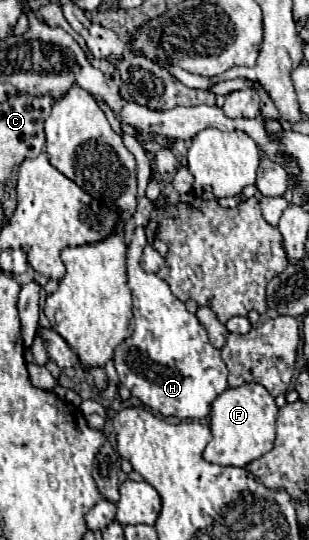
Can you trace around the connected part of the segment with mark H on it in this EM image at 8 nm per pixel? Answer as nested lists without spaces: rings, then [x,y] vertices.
[[[137,228],[127,250],[127,276],[133,292],[135,330],[115,348],[115,368],[119,380],[129,388],[129,392],[153,412],[181,420],[201,420],[209,414],[209,404],[227,390],[227,366],[221,360],[221,350],[209,342],[203,324],[171,294],[169,284],[159,276],[141,270],[139,260],[145,244],[145,230]]]

